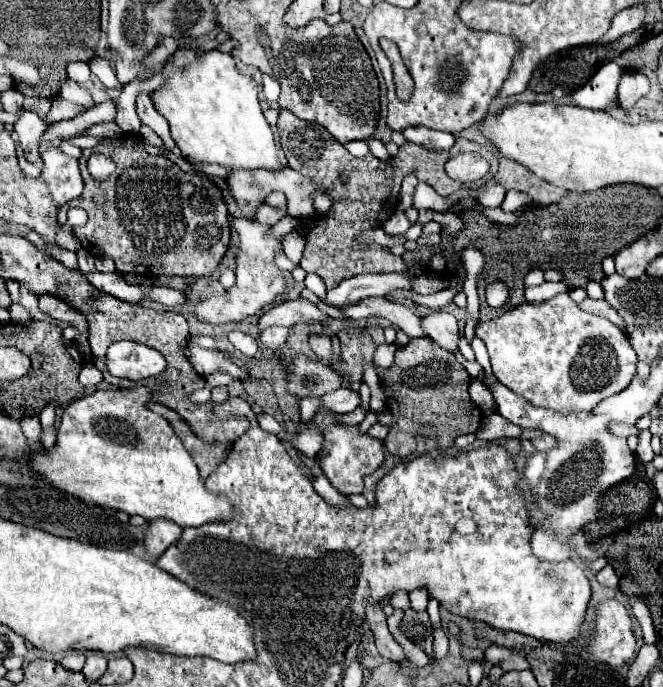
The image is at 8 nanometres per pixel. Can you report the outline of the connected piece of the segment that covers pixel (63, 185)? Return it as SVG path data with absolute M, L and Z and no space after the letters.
M52 146L42 154L42 178L48 182L56 206L64 206L82 194L80 164L76 158L66 156L60 148Z

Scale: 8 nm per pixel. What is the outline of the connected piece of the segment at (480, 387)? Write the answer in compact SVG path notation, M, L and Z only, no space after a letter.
M472 380L472 382L470 382L470 398L472 398L480 408L492 408L492 406L494 406L492 392L484 386L484 382L478 382L478 380Z

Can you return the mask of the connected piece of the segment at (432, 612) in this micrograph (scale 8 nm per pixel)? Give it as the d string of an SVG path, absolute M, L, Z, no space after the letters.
M429 597L427 612L429 614L429 619L432 624L432 627L440 627L441 620L440 620L440 604L437 600Z

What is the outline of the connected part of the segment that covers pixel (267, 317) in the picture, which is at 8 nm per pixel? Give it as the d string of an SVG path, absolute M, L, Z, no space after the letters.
M296 298L268 310L260 318L260 328L264 330L270 326L294 326L294 324L316 324L316 322L324 324L326 320L330 320L330 316L322 312L318 306L314 306L304 298Z

